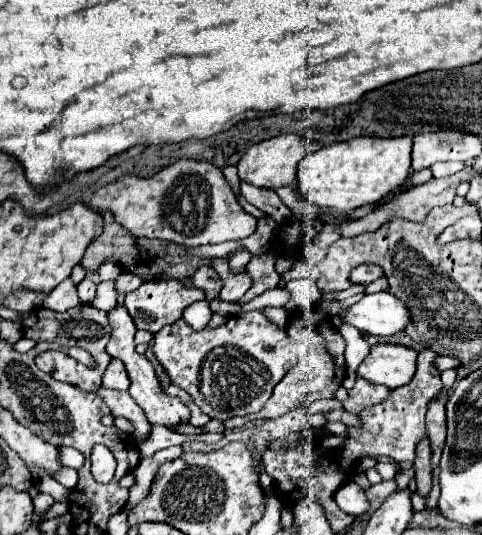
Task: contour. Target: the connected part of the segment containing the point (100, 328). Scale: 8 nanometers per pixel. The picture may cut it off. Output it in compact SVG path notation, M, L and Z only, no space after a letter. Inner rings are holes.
M78 305L78 307L72 307L64 313L56 313L50 309L36 309L36 311L24 313L22 329L24 329L24 337L34 339L36 343L38 341L56 341L56 343L66 345L66 347L76 345L76 347L88 349L92 353L92 357L96 357L96 369L92 371L96 377L94 383L100 383L100 379L110 363L110 355L106 351L106 343L110 339L110 331L112 331L110 323L108 323L108 313L104 313L92 305Z

